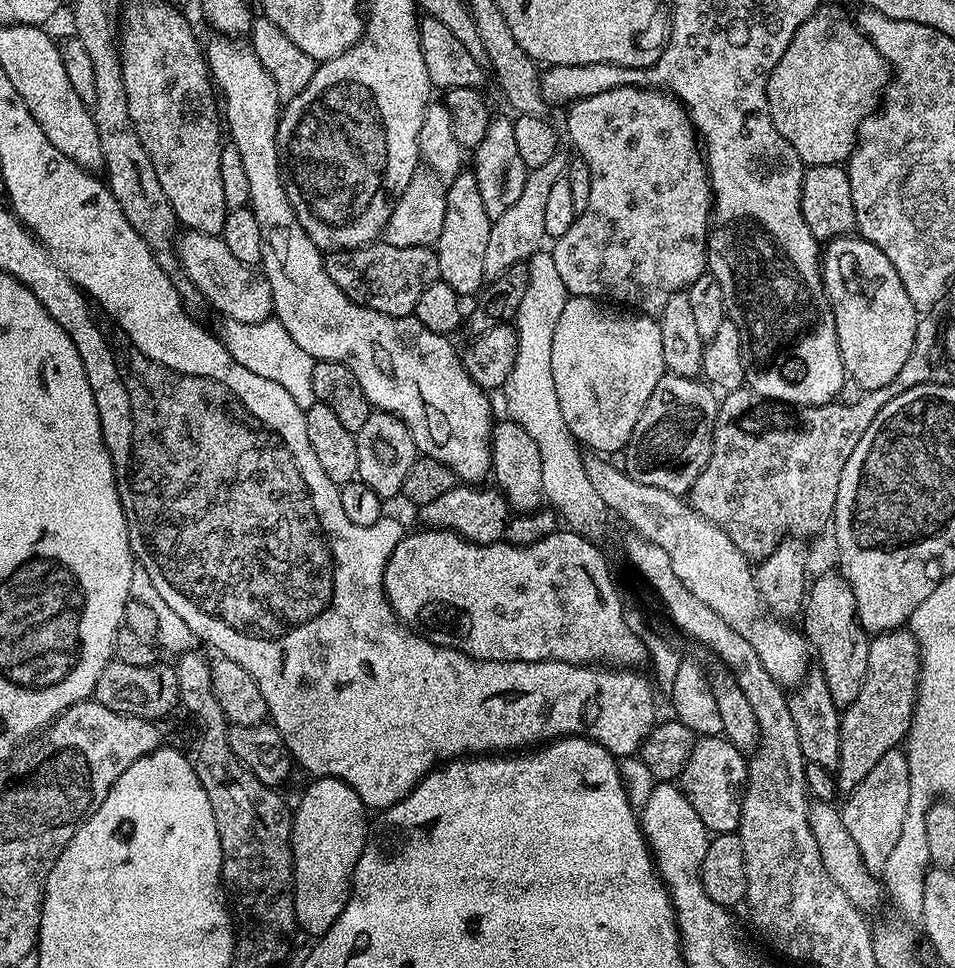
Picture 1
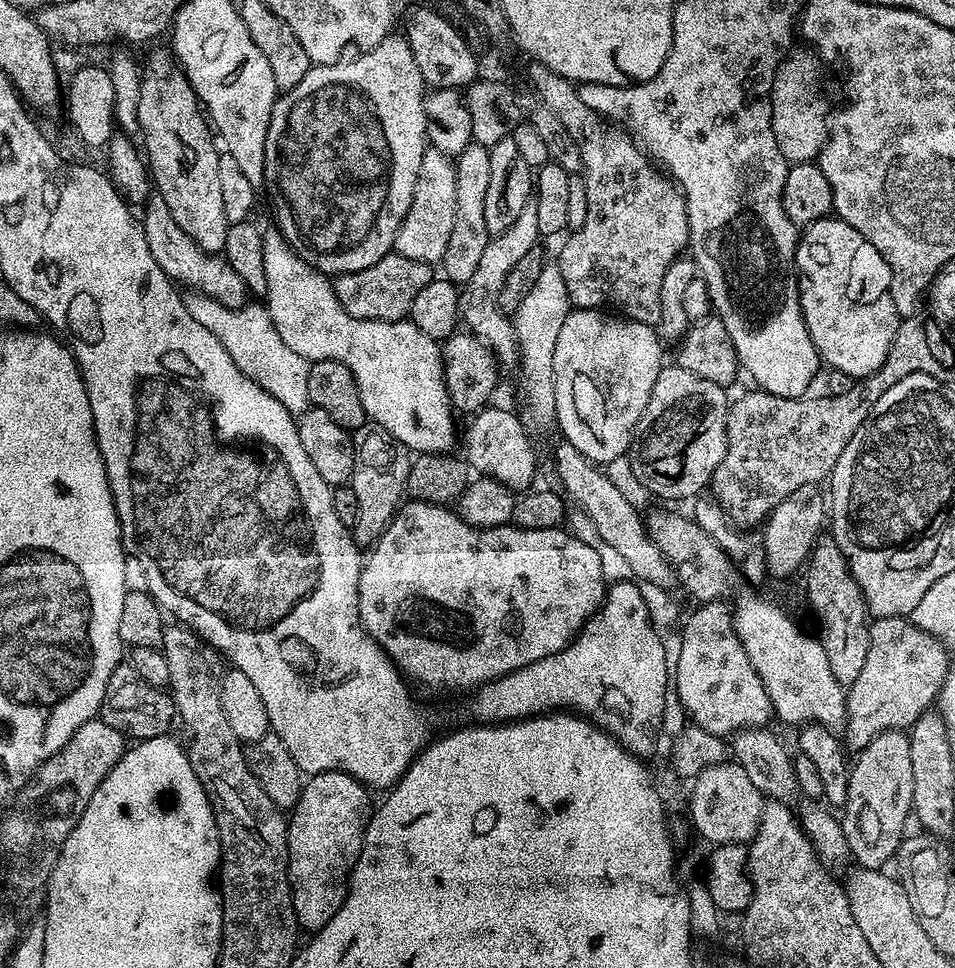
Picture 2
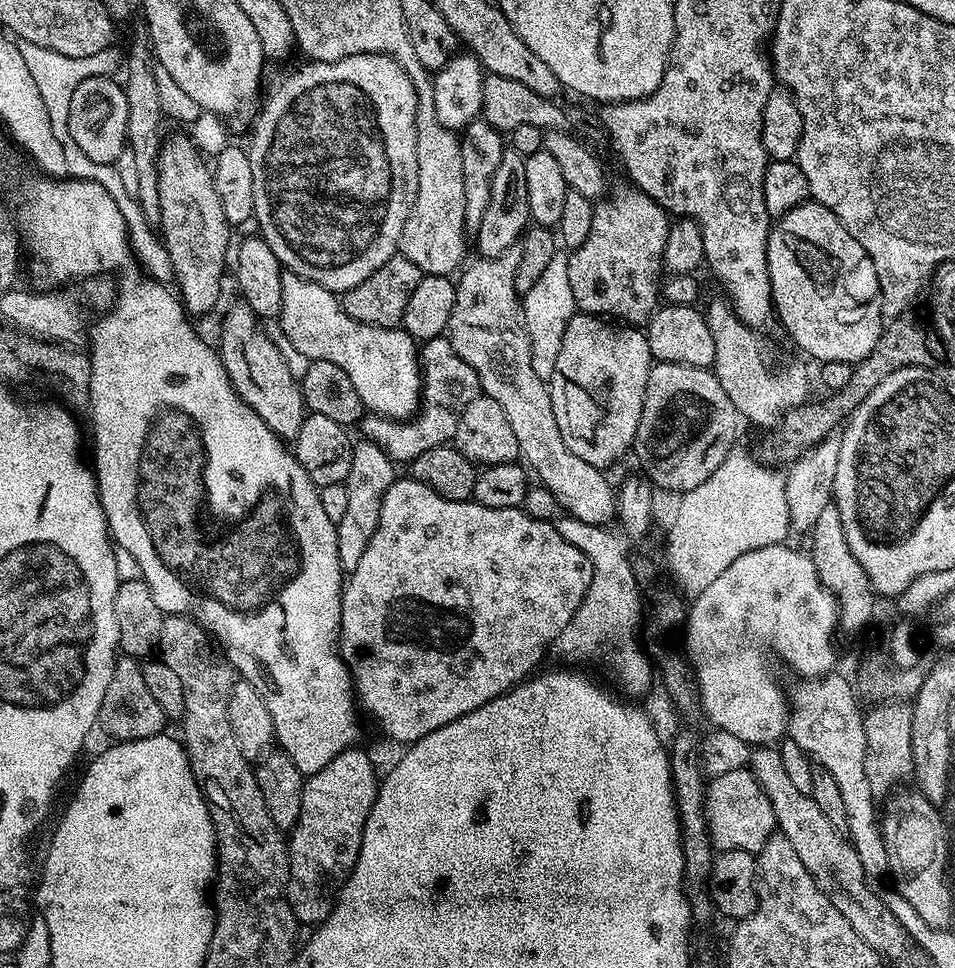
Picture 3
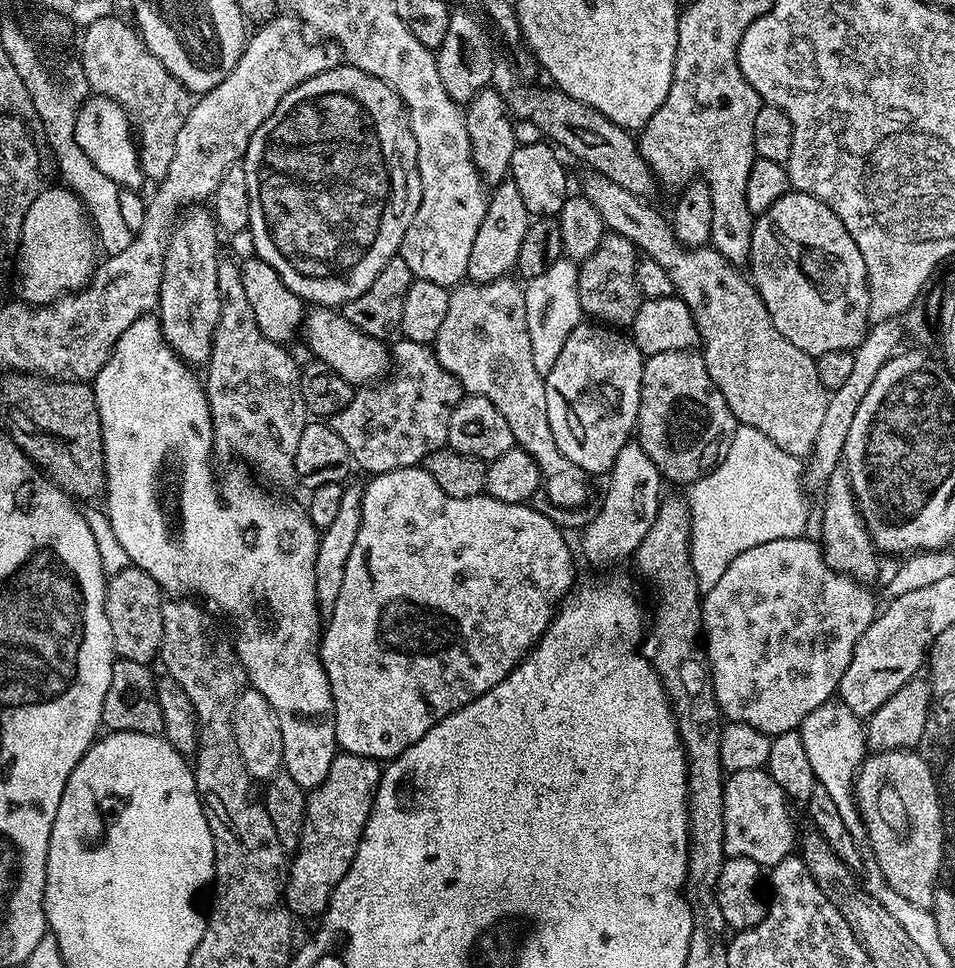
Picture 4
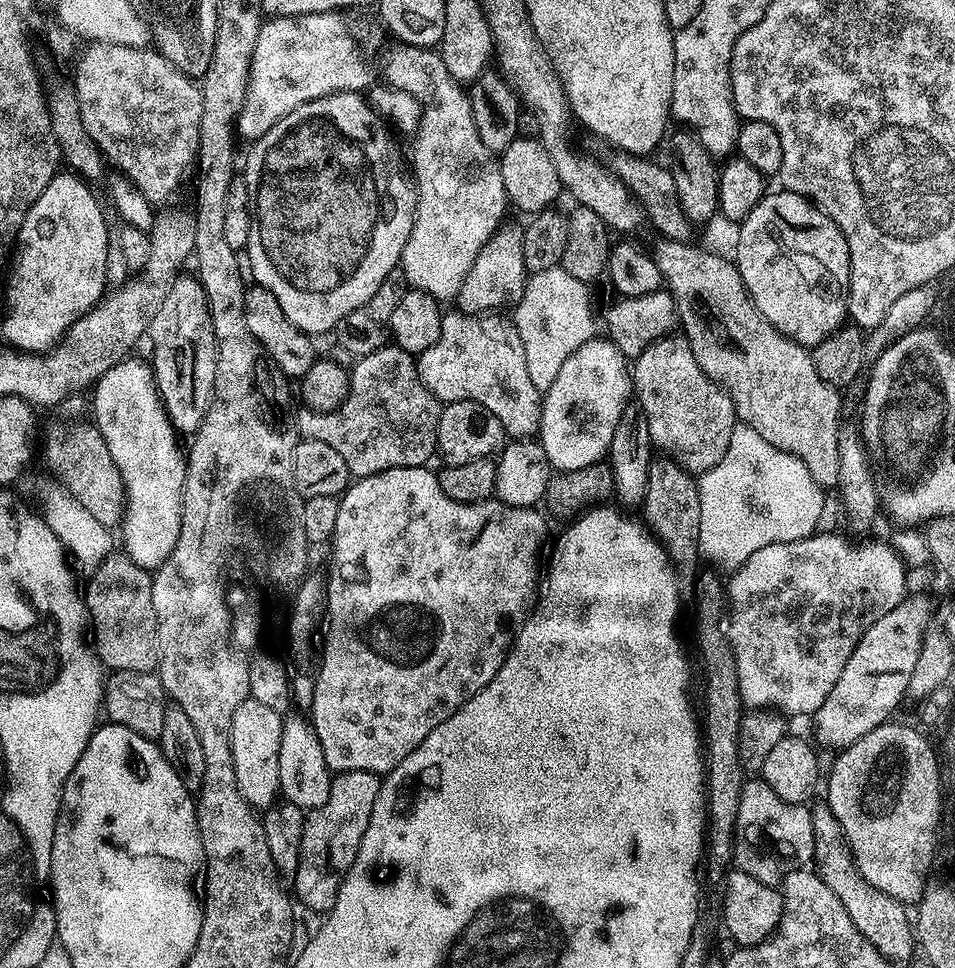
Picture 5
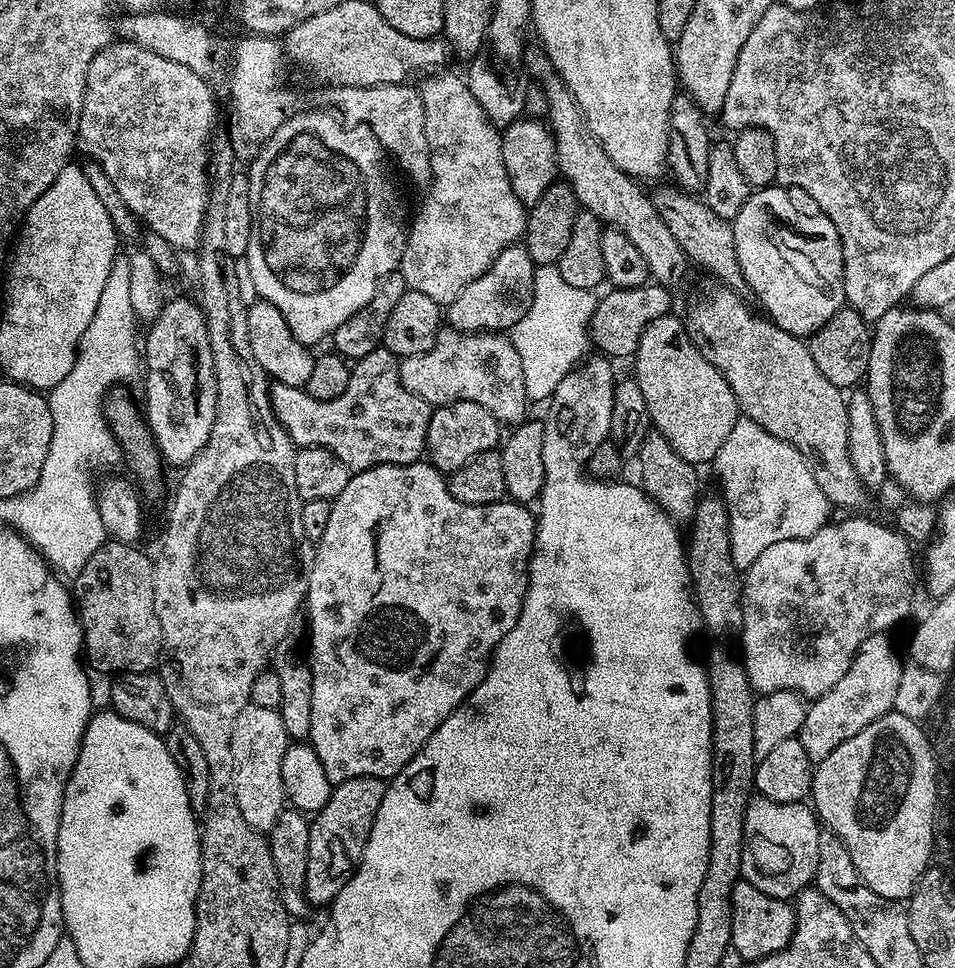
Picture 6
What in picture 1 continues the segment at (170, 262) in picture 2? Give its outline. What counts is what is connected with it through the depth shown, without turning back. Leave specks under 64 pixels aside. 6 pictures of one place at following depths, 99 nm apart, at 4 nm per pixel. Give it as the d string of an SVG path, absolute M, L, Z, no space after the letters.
M184 230L179 233L174 245L183 275L207 303L209 300L220 311L221 317L258 323L273 315L272 291L268 279L255 267L238 262L238 258L226 250L226 242L222 238Z

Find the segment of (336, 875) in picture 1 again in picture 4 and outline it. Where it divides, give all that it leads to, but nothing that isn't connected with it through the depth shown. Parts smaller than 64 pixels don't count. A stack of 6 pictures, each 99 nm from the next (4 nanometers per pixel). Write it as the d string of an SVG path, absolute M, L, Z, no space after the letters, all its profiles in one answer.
M340 752L330 762L326 778L322 778L318 787L307 793L302 834L296 851L291 853L290 867L286 872L284 899L288 901L293 917L320 918L328 909L338 882L342 882L346 870L350 870L350 862L354 862L358 842L374 806L381 775L382 768L377 761Z

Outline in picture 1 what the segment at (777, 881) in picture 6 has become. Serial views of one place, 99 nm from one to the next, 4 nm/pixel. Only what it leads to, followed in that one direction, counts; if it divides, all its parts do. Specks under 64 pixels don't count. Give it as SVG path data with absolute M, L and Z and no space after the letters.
M723 735L701 736L692 745L692 753L678 781L688 801L698 810L698 818L709 833L736 832L740 826L740 797L748 779L745 753L739 752Z

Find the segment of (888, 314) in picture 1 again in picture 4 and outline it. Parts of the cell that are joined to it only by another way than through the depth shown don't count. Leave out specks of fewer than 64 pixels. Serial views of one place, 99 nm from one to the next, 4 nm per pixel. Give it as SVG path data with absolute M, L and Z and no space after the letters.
M789 190L761 216L755 217L750 238L750 279L762 298L774 326L782 330L782 338L790 338L798 350L813 358L830 350L855 350L868 333L868 271L862 250L850 238L850 230L842 226L838 214L818 198L805 192Z

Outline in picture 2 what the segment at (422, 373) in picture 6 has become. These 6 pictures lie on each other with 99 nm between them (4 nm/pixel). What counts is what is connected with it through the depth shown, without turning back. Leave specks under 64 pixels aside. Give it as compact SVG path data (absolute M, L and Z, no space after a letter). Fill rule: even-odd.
M529 202L513 224L506 230L502 230L502 234L489 239L482 259L478 261L478 266L474 270L474 275L460 288L460 314L467 331L473 336L480 337L492 349L497 361L504 366L517 363L518 349L515 323L500 309L500 291L506 282L506 274L510 274L515 264L523 256L530 254L532 248L537 247L540 239L538 210L535 203ZM560 442L556 448L556 472L560 475L560 484L568 491L570 499L576 503L575 507L584 512L594 522L598 534L613 548L615 552L623 554L630 566L633 577L645 585L656 590L672 590L677 587L676 571L672 563L658 550L648 533L645 517L628 501L628 496L607 476L607 471L601 470L592 461L587 460L574 446L567 442Z

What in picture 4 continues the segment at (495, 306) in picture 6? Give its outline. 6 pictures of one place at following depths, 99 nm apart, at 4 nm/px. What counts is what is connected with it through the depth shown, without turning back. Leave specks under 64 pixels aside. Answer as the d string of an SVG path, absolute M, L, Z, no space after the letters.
M512 179L495 185L488 198L486 218L482 218L482 226L478 226L474 247L470 250L467 279L474 284L489 284L505 279L516 267L518 250L522 247L522 238L526 238L529 223L530 217L526 205L522 203L522 194Z

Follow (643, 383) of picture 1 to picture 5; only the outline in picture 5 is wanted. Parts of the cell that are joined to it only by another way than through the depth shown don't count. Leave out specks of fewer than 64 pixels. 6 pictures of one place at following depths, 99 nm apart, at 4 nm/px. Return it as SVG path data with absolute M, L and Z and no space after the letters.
M593 338L578 346L578 350L562 362L554 386L542 396L538 439L553 469L568 473L595 463L596 451L599 448L601 451L602 446L614 438L618 418L622 418L633 392L629 361L611 340Z

